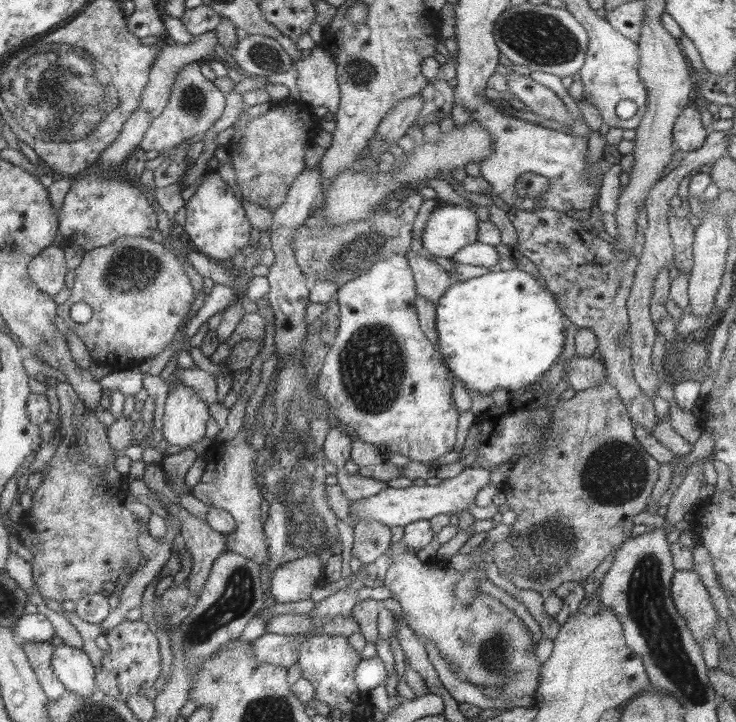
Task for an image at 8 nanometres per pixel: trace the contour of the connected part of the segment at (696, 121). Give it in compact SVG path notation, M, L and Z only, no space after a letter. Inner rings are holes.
M688 105L674 124L674 147L687 153L698 150L708 136L708 130L702 125L698 107Z

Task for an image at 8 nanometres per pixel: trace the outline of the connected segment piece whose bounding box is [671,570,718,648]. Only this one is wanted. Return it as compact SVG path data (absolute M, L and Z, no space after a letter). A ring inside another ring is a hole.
M693 570L676 571L671 580L671 596L702 648L705 638L718 626L718 614L706 585Z

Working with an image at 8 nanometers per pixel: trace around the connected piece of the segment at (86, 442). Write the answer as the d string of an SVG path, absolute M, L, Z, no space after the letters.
M54 382L53 387L56 390L56 396L58 397L60 407L59 407L59 419L60 419L60 436L61 442L56 449L55 454L52 459L47 462L47 465L40 472L44 474L44 479L40 486L36 489L31 497L30 508L25 511L22 518L19 520L20 532L16 534L16 537L20 539L24 546L33 554L33 559L31 560L31 569L33 572L33 579L35 580L35 586L37 586L38 592L40 592L42 598L47 600L56 600L56 602L78 602L88 595L95 595L96 593L102 593L102 588L104 588L104 582L118 582L120 574L124 574L124 568L129 568L131 575L137 570L140 562L142 562L142 554L138 550L138 530L142 528L142 522L130 512L126 510L124 506L124 494L108 494L108 492L118 492L122 490L122 482L120 482L120 472L116 472L114 468L114 462L118 453L112 448L110 441L108 440L107 428L98 421L95 413L91 413L89 408L82 400L76 395L72 386L67 382Z

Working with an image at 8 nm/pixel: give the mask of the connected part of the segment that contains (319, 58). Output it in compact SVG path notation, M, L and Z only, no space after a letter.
M320 46L312 48L306 53L306 56L295 60L294 64L298 69L298 90L302 102L308 103L310 107L326 107L329 112L335 114L339 100L341 99L341 90L337 79L337 62L326 50Z

